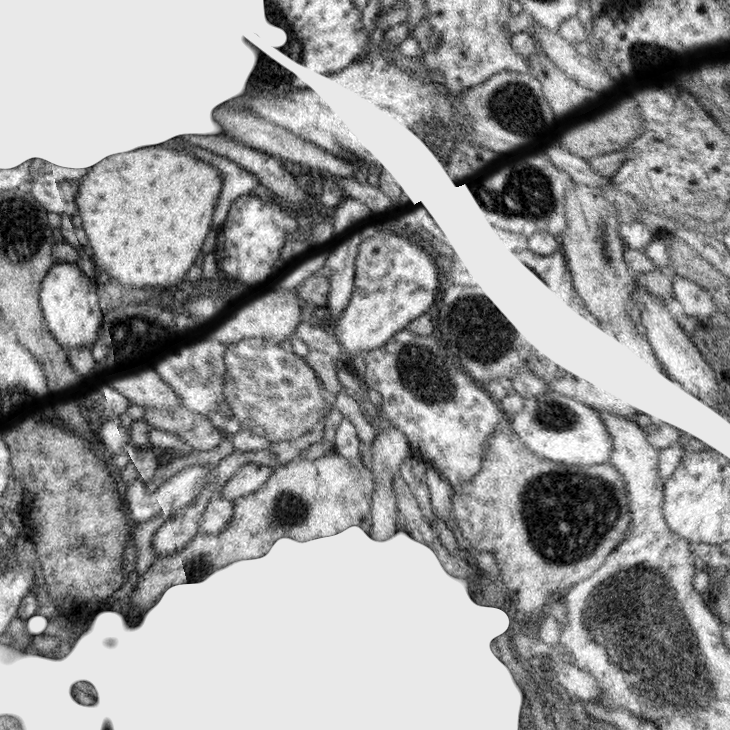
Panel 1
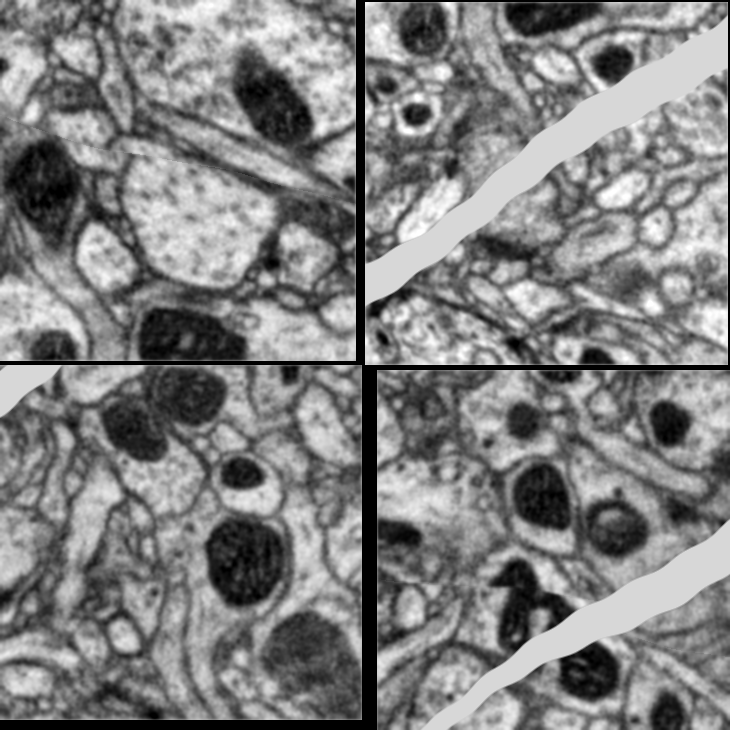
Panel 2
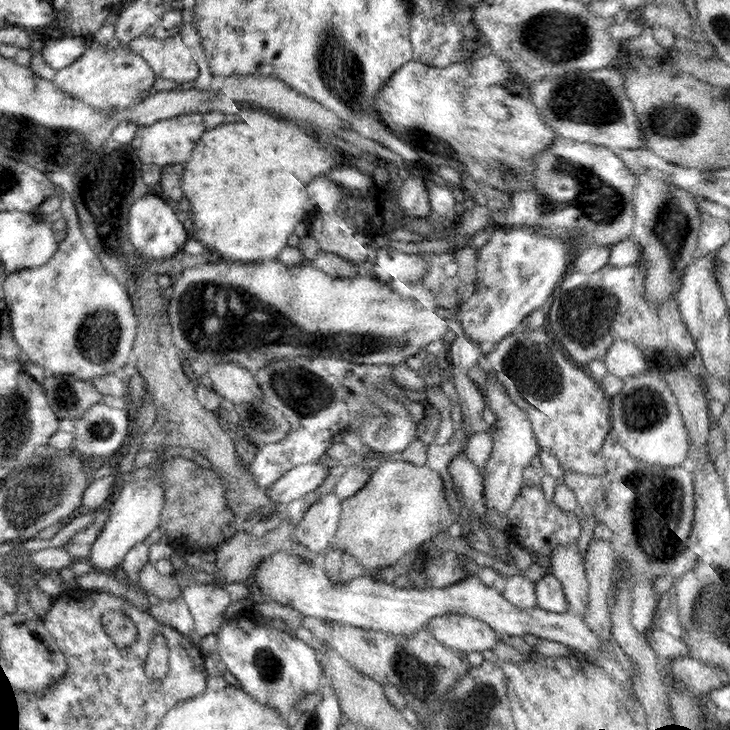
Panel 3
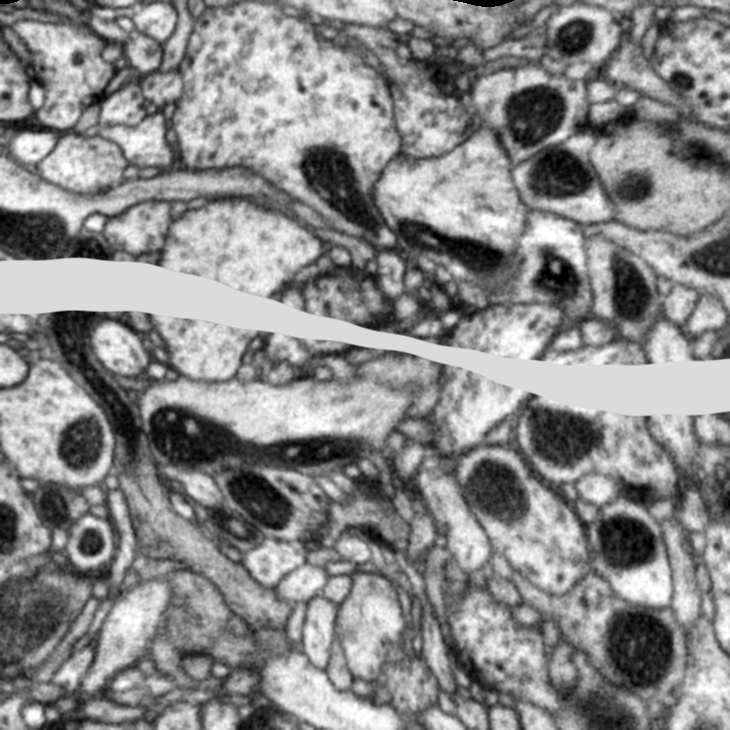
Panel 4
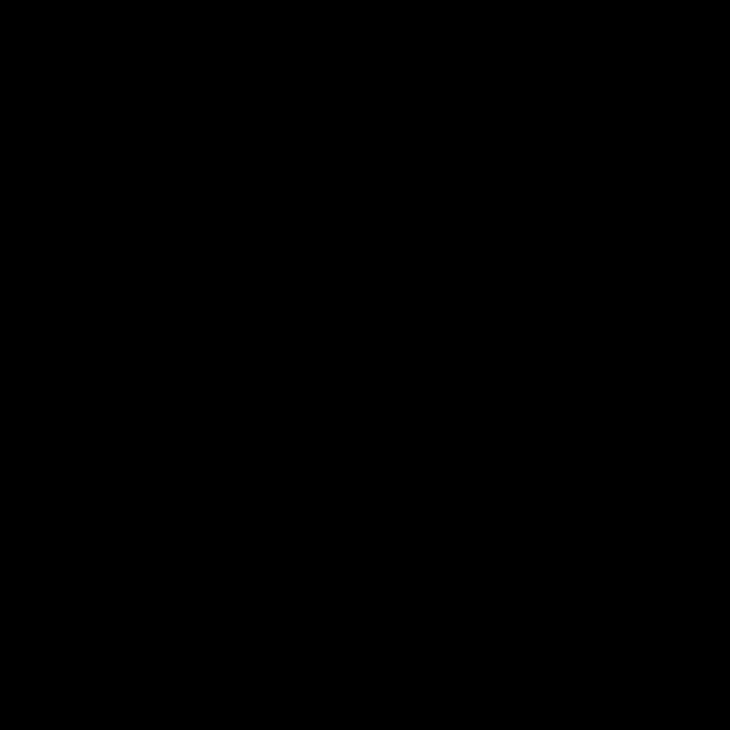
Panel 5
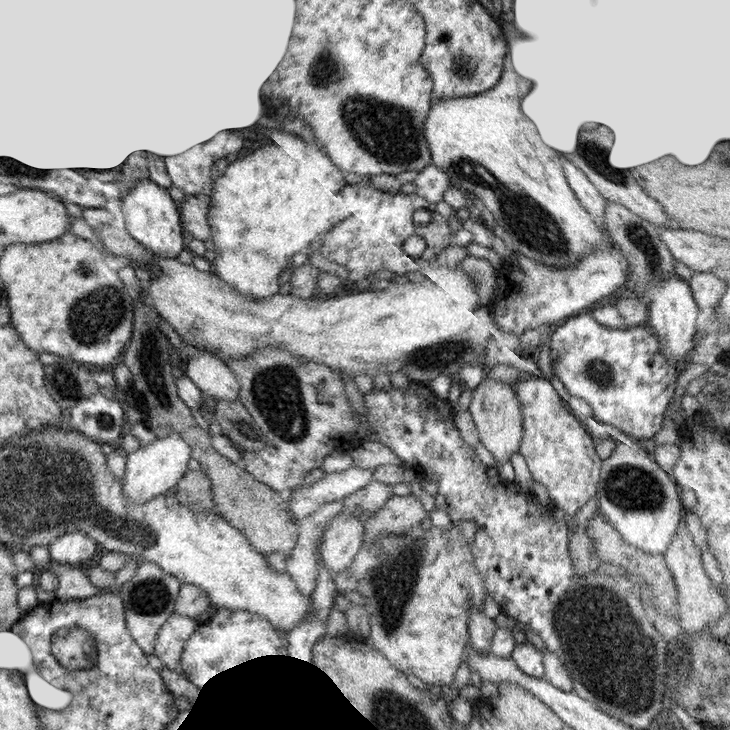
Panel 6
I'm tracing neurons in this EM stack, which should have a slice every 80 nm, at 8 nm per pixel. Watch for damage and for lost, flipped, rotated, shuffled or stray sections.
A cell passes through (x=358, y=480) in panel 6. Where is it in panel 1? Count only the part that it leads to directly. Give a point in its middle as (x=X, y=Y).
(x=175, y=495)

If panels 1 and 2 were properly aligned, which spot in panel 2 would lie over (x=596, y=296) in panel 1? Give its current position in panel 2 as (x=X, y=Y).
(x=267, y=405)

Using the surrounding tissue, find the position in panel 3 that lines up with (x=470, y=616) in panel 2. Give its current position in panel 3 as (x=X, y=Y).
(x=500, y=204)

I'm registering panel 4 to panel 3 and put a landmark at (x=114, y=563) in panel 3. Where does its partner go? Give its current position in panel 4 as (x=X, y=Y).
(x=97, y=693)

